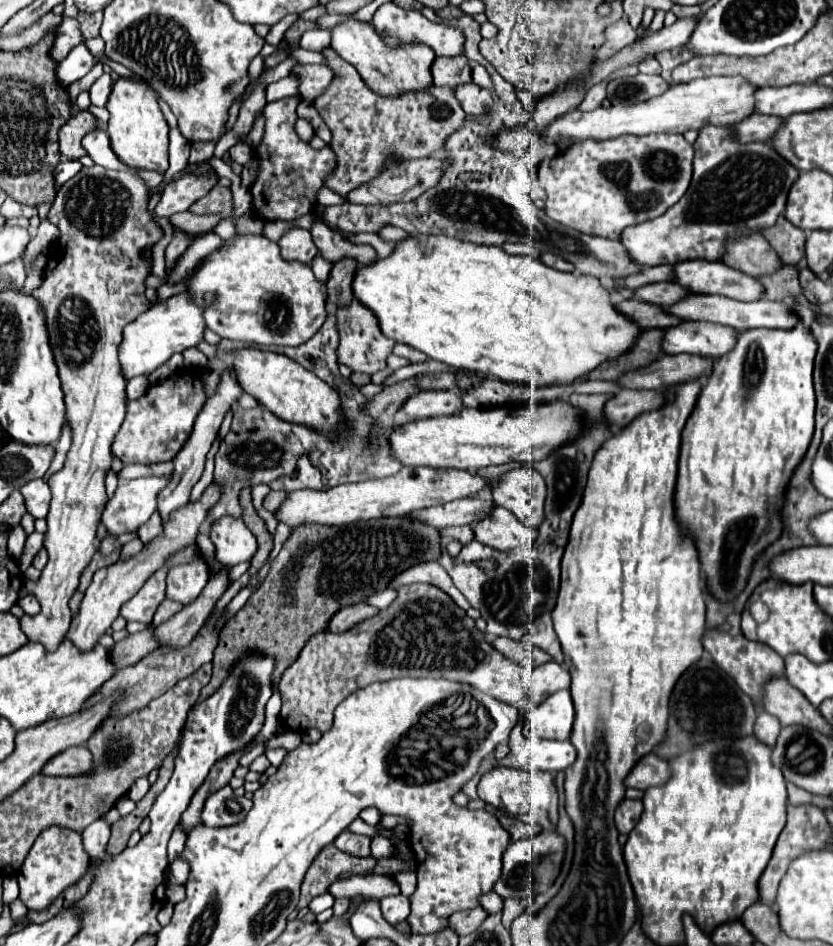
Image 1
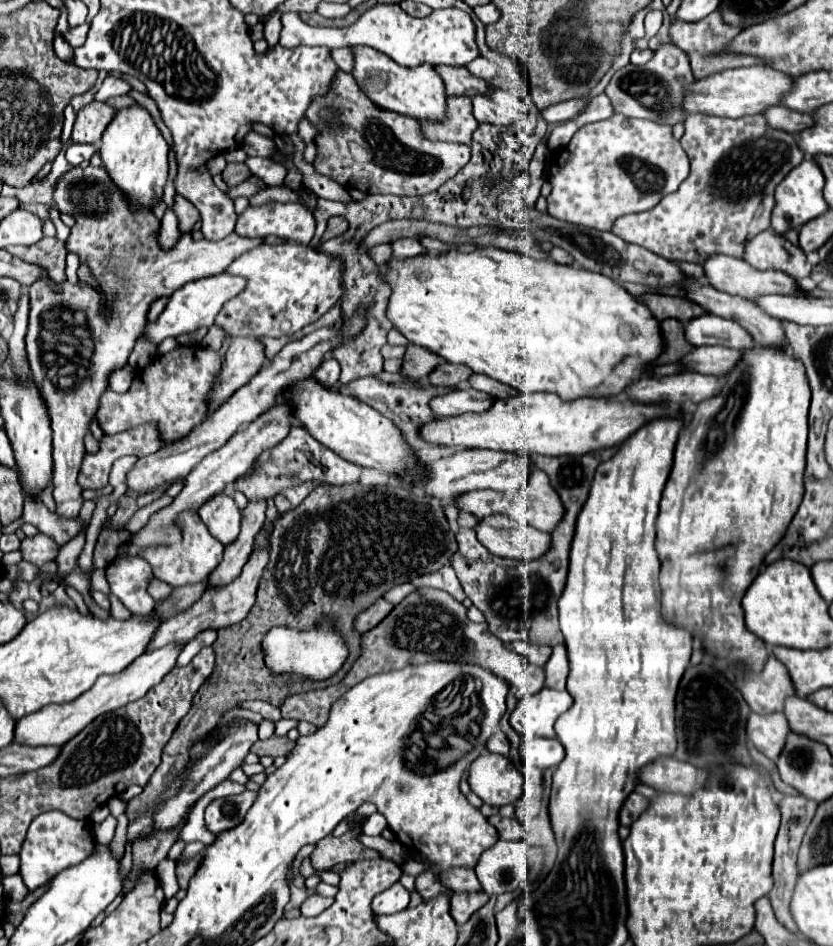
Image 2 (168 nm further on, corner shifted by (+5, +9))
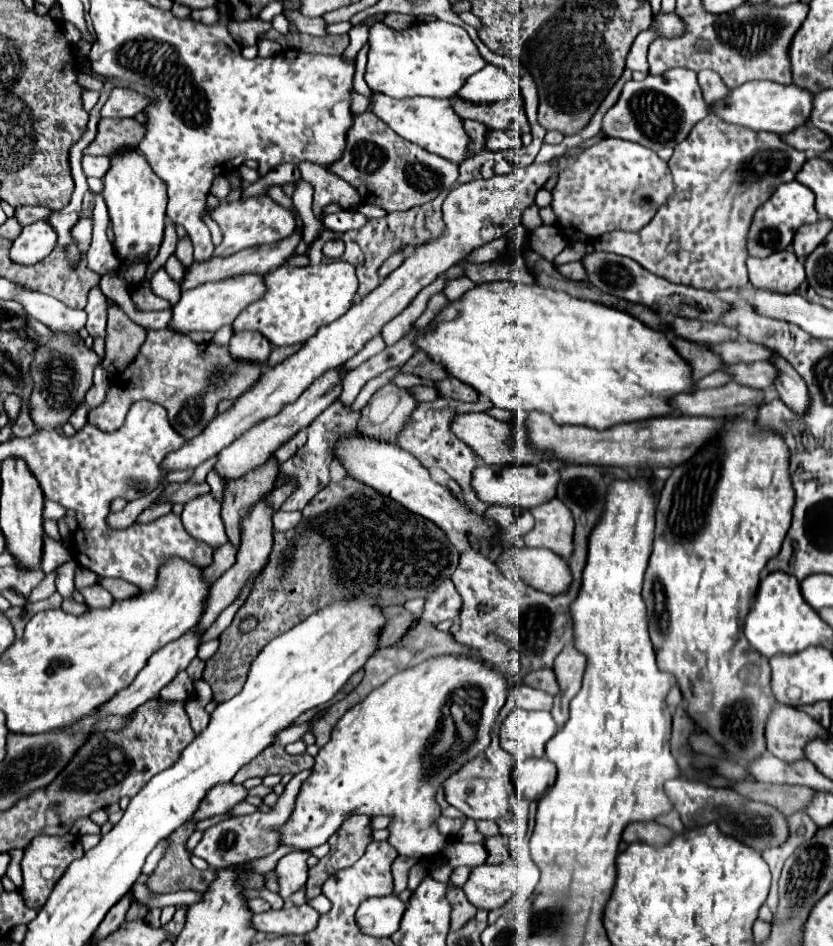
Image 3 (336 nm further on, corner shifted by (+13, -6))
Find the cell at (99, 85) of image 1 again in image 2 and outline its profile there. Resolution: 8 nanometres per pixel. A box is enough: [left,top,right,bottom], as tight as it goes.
[95,77,131,101]

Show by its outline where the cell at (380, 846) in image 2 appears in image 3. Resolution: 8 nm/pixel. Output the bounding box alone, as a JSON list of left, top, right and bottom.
[449,866,471,886]

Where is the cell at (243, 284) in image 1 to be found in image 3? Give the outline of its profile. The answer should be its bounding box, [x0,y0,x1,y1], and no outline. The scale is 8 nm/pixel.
[233,262,357,346]

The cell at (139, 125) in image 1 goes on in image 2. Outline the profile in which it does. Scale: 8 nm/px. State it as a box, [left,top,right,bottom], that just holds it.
[99,103,169,207]

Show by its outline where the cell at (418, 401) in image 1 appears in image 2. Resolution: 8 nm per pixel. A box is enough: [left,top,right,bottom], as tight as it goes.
[429,387,493,417]

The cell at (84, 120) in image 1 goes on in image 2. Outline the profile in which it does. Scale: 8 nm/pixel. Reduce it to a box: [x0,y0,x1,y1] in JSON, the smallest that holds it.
[71,101,115,143]

